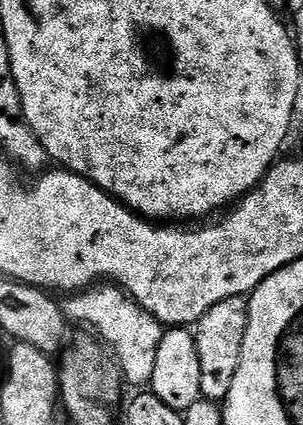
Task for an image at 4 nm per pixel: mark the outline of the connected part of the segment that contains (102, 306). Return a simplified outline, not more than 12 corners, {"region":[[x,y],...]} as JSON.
{"region":[[114,284],[62,303],[72,323],[92,326],[126,385],[153,376],[165,333]]}

